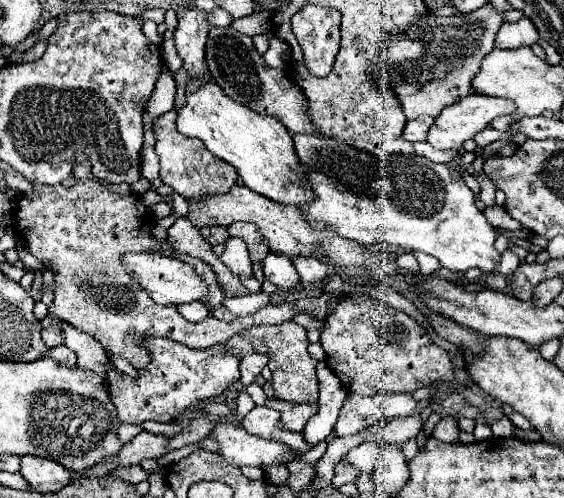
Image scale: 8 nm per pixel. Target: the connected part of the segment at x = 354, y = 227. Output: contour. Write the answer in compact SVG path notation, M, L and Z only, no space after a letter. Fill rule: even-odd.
M294 134L296 154L300 164L306 166L306 180L312 186L316 200L300 206L310 226L324 230L334 228L340 236L360 244L398 244L402 248L426 252L448 268L450 272L466 272L478 268L482 272L496 272L500 254L494 248L496 232L486 220L484 212L476 206L472 190L464 180L446 164L434 164L422 156L374 156L348 146L346 142L330 136Z

